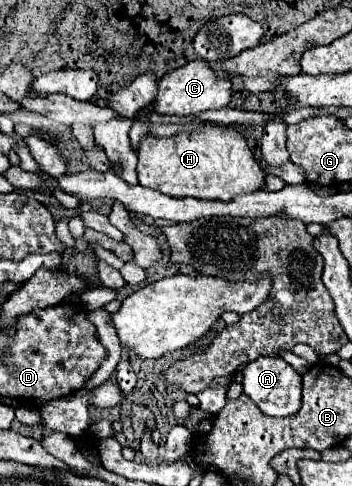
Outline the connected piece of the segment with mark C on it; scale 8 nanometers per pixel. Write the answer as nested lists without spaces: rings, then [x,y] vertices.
[[[197,59],[197,61],[191,61],[167,75],[163,75],[157,83],[157,97],[153,101],[153,107],[159,115],[179,115],[179,117],[187,117],[187,115],[199,115],[203,111],[209,111],[209,109],[221,109],[229,103],[231,99],[231,83],[229,79],[219,79],[213,69]]]

